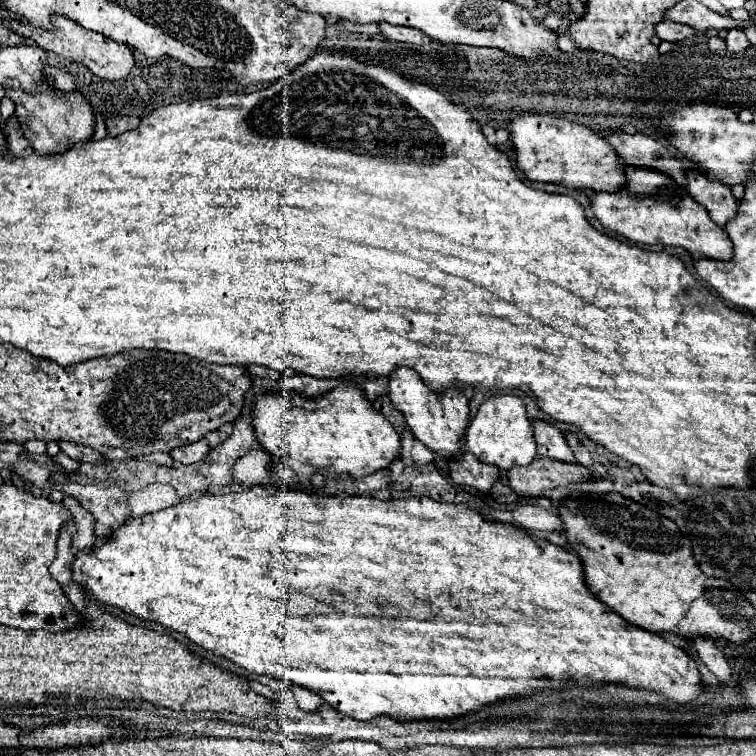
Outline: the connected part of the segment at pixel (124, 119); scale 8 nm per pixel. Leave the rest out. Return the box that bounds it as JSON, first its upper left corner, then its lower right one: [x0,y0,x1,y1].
[106,114,140,136]

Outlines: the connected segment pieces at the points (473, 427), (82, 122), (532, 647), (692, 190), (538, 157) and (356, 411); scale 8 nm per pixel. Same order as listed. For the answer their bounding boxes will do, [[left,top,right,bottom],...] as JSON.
[[466,394,536,470],[2,76,94,154],[70,486,700,722],[688,170,738,226],[508,114,624,192],[252,386,400,480]]

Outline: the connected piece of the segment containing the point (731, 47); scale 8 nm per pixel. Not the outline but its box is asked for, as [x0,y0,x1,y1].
[725,30,750,53]

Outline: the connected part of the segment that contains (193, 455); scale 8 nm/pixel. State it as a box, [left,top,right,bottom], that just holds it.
[170,438,210,464]

